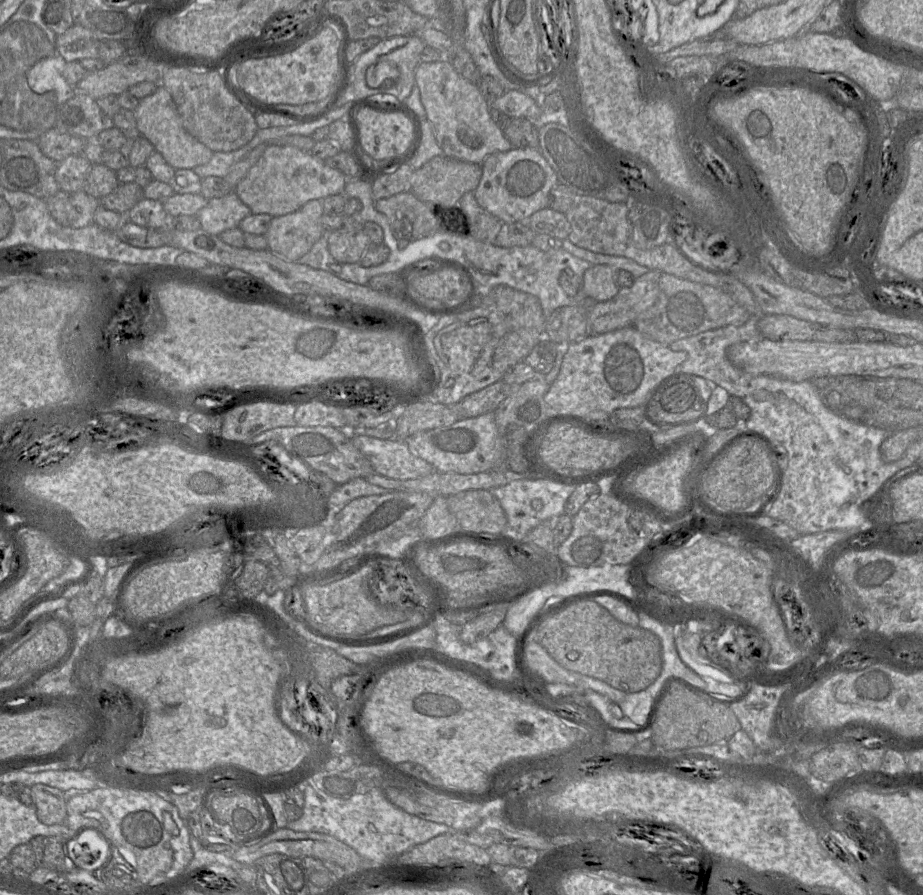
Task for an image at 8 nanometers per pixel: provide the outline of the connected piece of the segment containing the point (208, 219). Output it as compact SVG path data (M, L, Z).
M233 191L223 197L209 199L197 216L204 231L219 236L226 230L238 227L250 214L251 209Z

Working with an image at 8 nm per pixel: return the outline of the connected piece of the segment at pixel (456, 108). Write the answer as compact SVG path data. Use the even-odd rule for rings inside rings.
M450 60L421 62L415 72L415 84L420 91L426 118L431 123L436 141L445 157L481 164L494 152L513 148L490 115L490 104L478 85L462 77Z

